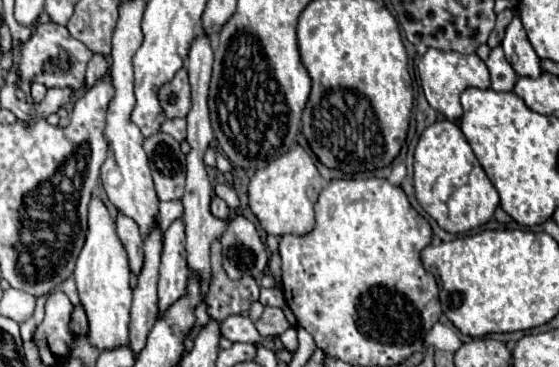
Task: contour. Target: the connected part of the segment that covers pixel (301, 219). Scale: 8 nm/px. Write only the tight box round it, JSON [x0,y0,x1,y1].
[248,147,324,235]

